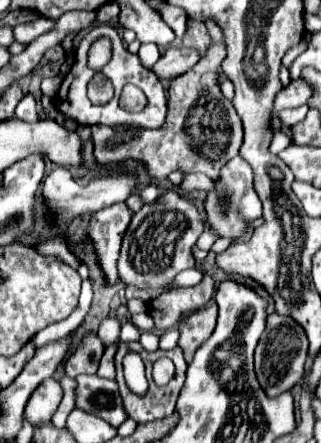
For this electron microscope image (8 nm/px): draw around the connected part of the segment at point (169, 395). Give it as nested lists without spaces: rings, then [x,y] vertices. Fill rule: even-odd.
[[[117,343],[117,353],[115,353],[115,365],[117,365],[117,383],[119,383],[119,393],[121,393],[121,397],[123,397],[123,405],[125,405],[125,411],[127,411],[127,415],[131,417],[131,419],[135,419],[137,423],[149,423],[149,421],[157,421],[159,417],[161,419],[165,419],[165,417],[169,417],[173,411],[175,411],[175,401],[177,401],[177,395],[179,395],[179,391],[181,391],[181,387],[183,387],[183,383],[185,383],[185,371],[187,371],[187,363],[185,363],[185,359],[183,359],[183,351],[179,349],[179,347],[175,347],[175,349],[171,349],[171,351],[163,351],[163,349],[157,349],[157,351],[153,351],[153,353],[149,353],[149,365],[147,365],[147,379],[149,379],[149,389],[147,389],[147,393],[143,395],[143,397],[139,397],[139,395],[135,395],[135,393],[131,393],[129,391],[129,387],[127,387],[127,383],[125,383],[125,379],[123,379],[123,371],[121,371],[121,359],[123,359],[123,355],[127,353],[131,349],[131,345],[129,343]],[[161,357],[169,357],[173,363],[175,363],[175,377],[161,389],[159,385],[155,385],[155,381],[151,379],[151,367],[153,367],[153,363],[157,361],[157,359],[161,359]]]

